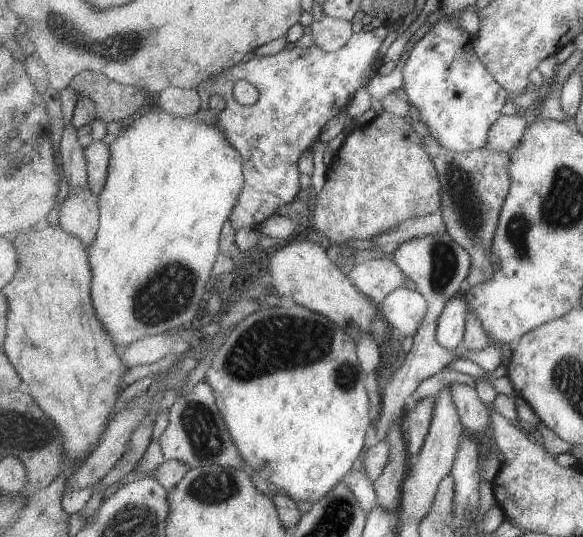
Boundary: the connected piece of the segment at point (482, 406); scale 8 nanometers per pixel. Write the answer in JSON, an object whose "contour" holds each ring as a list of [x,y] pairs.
{"contour":[[[454,383],[450,386],[453,400],[459,411],[461,422],[476,438],[484,436],[487,426],[489,426],[489,408],[488,404],[481,402],[479,392],[475,387],[467,383]]]}

